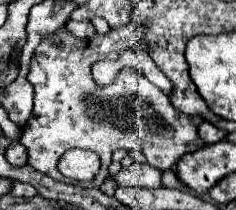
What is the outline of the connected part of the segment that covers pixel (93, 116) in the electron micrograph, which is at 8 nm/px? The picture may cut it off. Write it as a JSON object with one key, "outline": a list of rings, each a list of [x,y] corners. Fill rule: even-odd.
{"outline":[[[133,22],[111,30],[107,36],[97,34],[83,41],[76,41],[64,25],[55,34],[43,38],[35,48],[27,74],[27,80],[35,88],[35,108],[21,136],[21,144],[29,150],[29,164],[35,170],[73,186],[99,188],[103,176],[109,174],[107,168],[111,162],[111,152],[119,148],[127,152],[141,148],[151,166],[157,166],[159,170],[175,170],[181,156],[205,146],[205,142],[197,136],[201,118],[175,110],[169,98],[141,72],[123,68],[109,86],[99,86],[93,80],[93,62],[117,60],[119,52],[125,48],[147,50],[143,36]],[[69,148],[91,148],[99,156],[101,168],[91,182],[65,178],[57,170],[57,160]]]}

